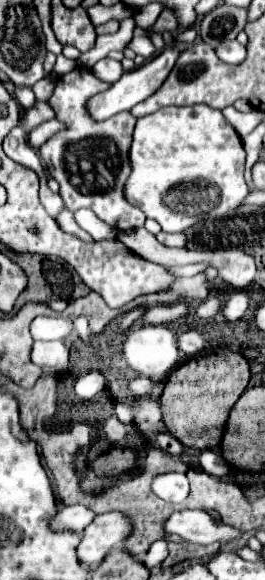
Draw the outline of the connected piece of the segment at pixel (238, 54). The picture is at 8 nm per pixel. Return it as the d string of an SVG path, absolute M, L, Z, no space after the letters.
M226 40L224 44L218 44L216 54L226 64L242 64L242 60L246 60L246 48L238 40Z

